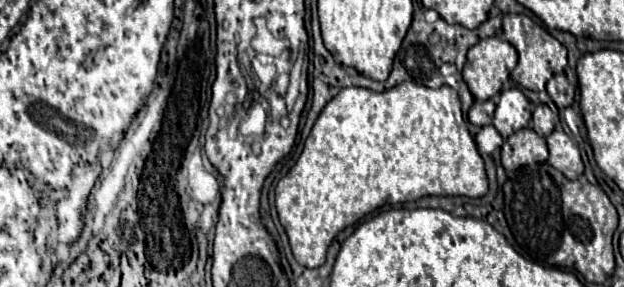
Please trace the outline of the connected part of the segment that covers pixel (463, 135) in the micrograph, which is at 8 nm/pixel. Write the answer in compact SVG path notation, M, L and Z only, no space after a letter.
M405 81L383 93L365 87L347 87L333 97L317 117L297 163L277 183L275 205L289 235L295 259L303 267L317 269L325 263L325 253L331 241L345 227L351 227L385 205L415 201L427 195L483 197L487 189L489 181L485 165L463 119L457 92L449 85L429 89Z

